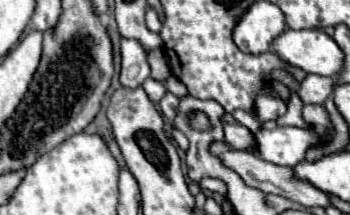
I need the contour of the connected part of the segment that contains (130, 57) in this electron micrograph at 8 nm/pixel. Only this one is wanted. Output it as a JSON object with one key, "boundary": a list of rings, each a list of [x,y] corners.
{"boundary":[[[135,39],[121,41],[121,85],[127,89],[137,89],[149,77],[147,53]]]}

